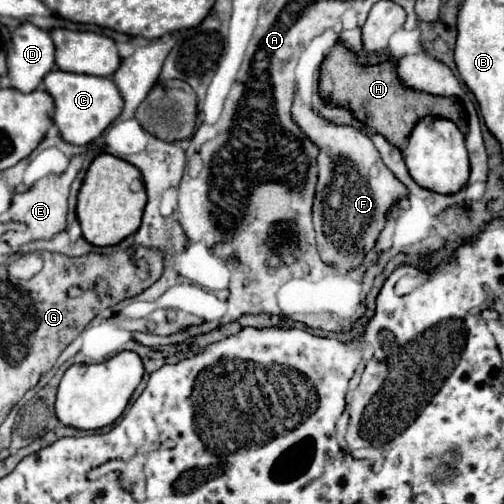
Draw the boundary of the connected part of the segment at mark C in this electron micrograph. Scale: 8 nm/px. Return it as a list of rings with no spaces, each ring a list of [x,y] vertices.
[[[54,69],[44,77],[42,85],[54,99],[54,125],[60,129],[62,139],[72,145],[88,145],[90,141],[100,137],[124,107],[124,101],[120,101],[120,91],[110,77],[78,75]]]

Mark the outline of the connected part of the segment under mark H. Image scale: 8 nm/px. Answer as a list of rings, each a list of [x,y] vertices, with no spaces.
[[[336,41],[332,51],[326,55],[322,63],[320,73],[320,93],[322,97],[328,97],[332,103],[352,109],[356,119],[366,123],[372,131],[384,135],[392,145],[404,147],[412,127],[418,123],[418,119],[426,115],[444,117],[458,125],[462,133],[468,131],[464,105],[456,97],[432,97],[430,93],[420,93],[414,89],[408,89],[402,85],[396,63],[384,61],[382,65],[360,65],[356,59],[356,53],[352,53],[342,41]]]

